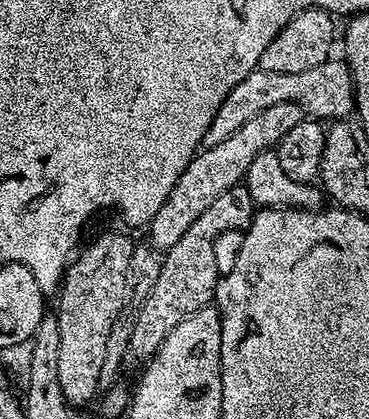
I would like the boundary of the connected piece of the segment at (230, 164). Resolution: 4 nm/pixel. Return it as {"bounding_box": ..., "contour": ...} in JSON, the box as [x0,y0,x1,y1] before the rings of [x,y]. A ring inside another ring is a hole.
{"bounding_box":[146,103,302,251],"contour":[[[278,103],[274,107],[266,107],[257,117],[250,119],[250,123],[242,123],[242,127],[238,127],[238,131],[230,135],[230,139],[222,139],[222,143],[197,152],[182,171],[178,183],[174,183],[166,203],[158,207],[158,211],[147,226],[146,232],[152,240],[148,240],[151,248],[166,251],[174,247],[174,243],[178,243],[178,239],[182,239],[182,235],[190,231],[190,227],[199,219],[202,211],[206,211],[206,207],[210,207],[210,203],[214,203],[214,199],[218,199],[222,194],[232,193],[235,185],[241,184],[250,163],[254,163],[258,155],[275,147],[282,139],[282,135],[291,131],[301,119],[302,114],[297,105]]]}

